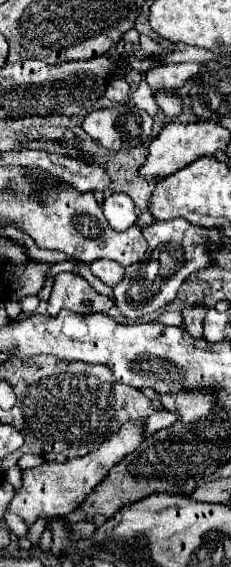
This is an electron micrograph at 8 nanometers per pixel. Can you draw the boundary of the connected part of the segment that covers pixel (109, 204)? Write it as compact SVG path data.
M125 193L107 195L105 203L103 203L103 215L105 215L109 227L117 229L117 231L129 229L137 219L135 205Z

